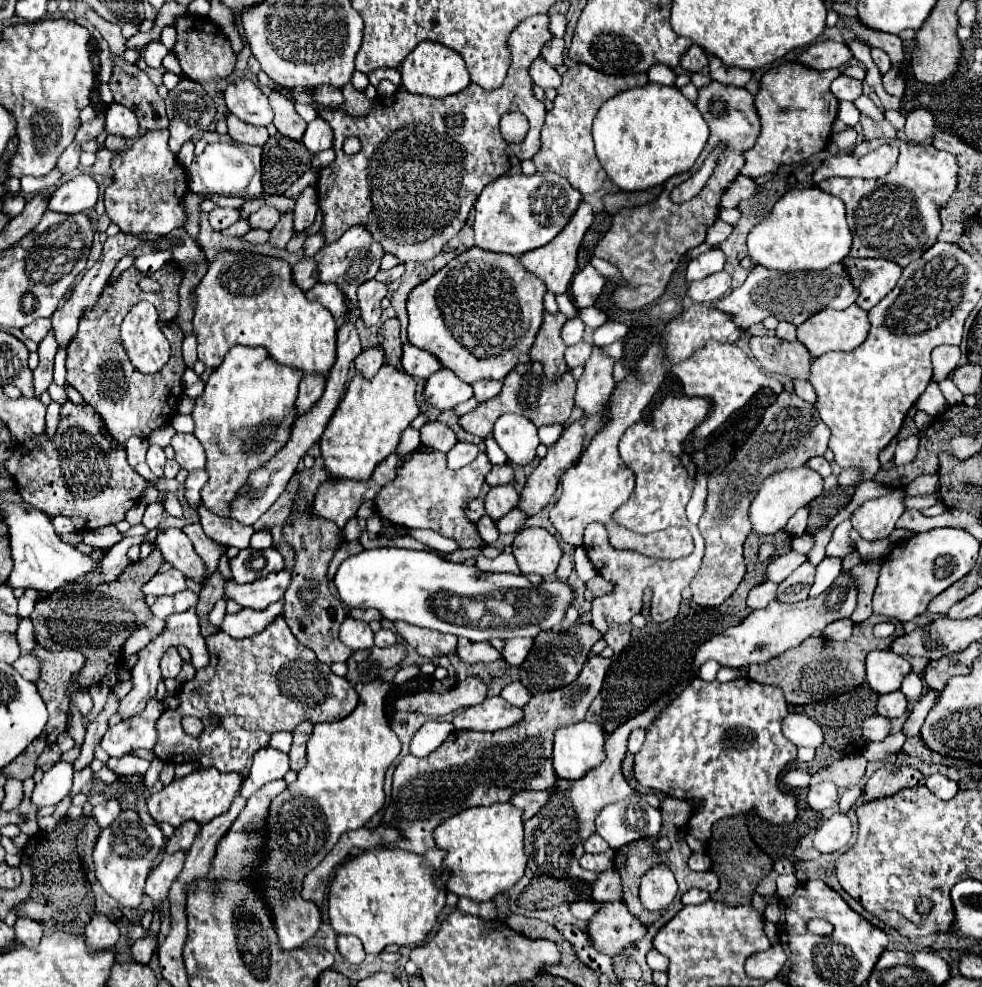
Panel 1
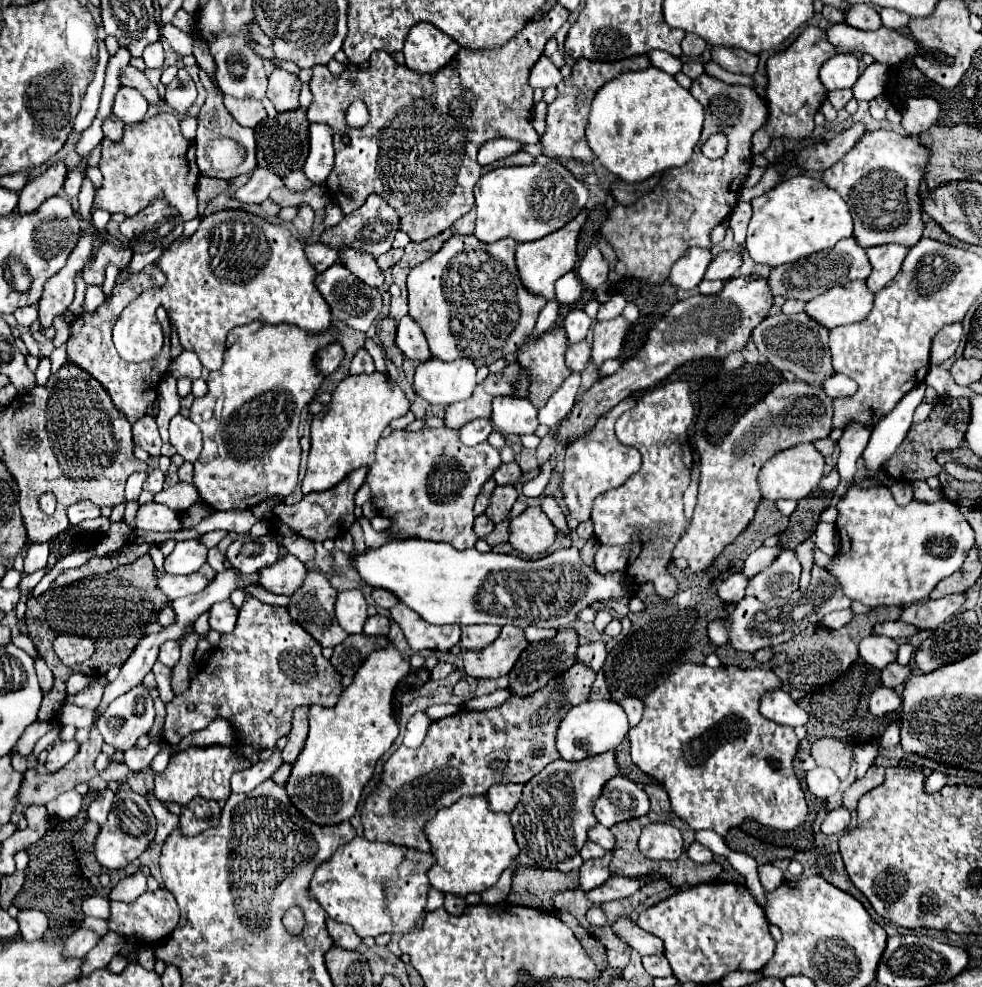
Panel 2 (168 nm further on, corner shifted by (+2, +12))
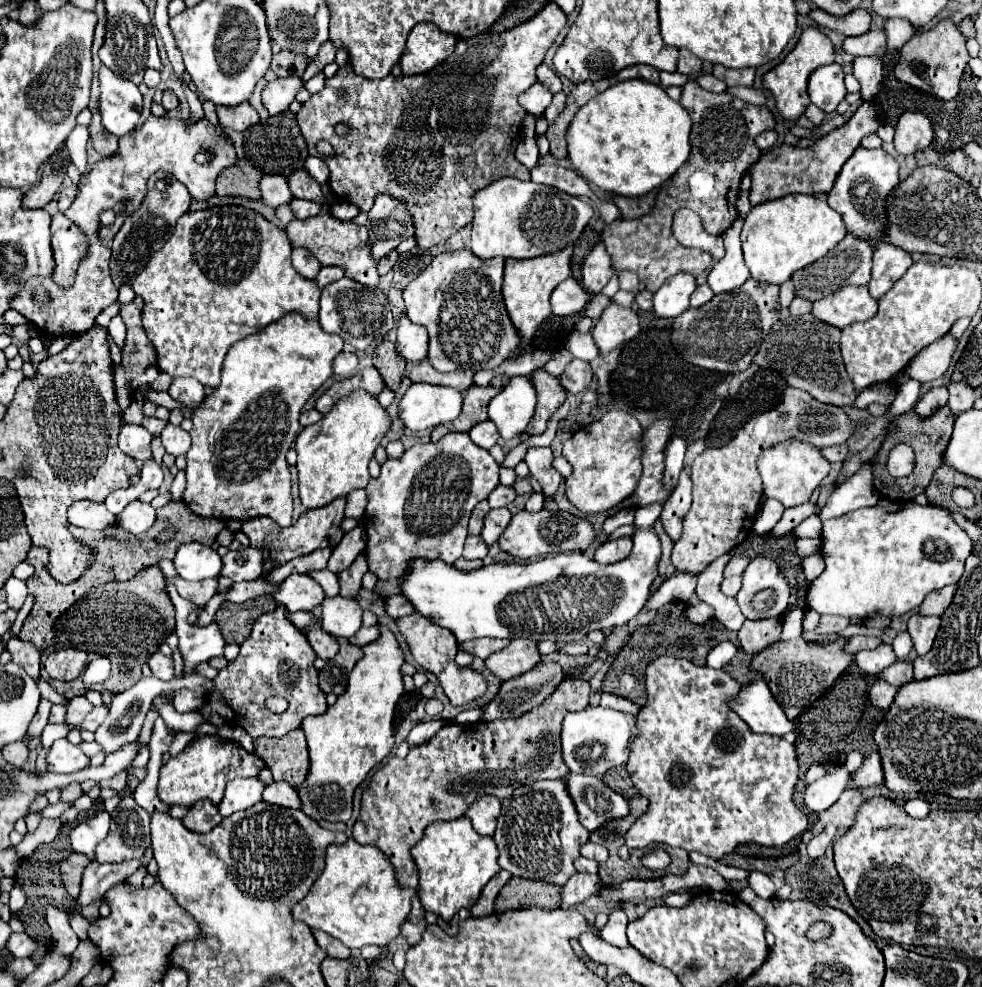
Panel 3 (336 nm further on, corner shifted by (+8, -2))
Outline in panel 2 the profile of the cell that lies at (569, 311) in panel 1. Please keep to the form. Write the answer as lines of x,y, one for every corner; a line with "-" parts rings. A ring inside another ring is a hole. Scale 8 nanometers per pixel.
567,272
555,282
555,292
561,304
573,304
583,292
583,284
579,284
579,278
575,272

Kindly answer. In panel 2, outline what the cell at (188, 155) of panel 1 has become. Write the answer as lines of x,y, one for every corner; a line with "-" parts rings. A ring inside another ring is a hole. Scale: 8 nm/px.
183,118
181,120
181,134
187,138
187,140
193,140
195,138
195,130
197,130
197,120
195,118

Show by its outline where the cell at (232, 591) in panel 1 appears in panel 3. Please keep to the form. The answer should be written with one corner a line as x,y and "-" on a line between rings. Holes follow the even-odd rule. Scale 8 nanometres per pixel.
291,574
273,596
277,604
283,604
289,612
305,610
311,612
325,600
323,588
307,574

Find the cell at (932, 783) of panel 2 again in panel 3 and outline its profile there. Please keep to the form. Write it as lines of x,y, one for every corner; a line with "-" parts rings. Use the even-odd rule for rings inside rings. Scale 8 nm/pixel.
921,798
917,800
907,800
907,804
903,806
903,810
911,816
911,818
925,818
929,814
929,804

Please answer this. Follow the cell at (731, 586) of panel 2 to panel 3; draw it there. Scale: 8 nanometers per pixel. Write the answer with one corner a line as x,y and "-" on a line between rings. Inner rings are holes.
699,602
697,606
685,610
685,618
691,620
693,624
705,624
709,618
713,618
713,608
707,606
705,602

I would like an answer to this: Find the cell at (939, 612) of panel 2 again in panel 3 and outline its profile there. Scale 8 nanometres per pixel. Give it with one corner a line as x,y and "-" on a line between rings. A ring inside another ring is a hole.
913,614
909,618
909,634
913,638
913,646
917,650
919,656
927,654
933,646
935,634
939,630
941,618
939,616
921,616
921,614

